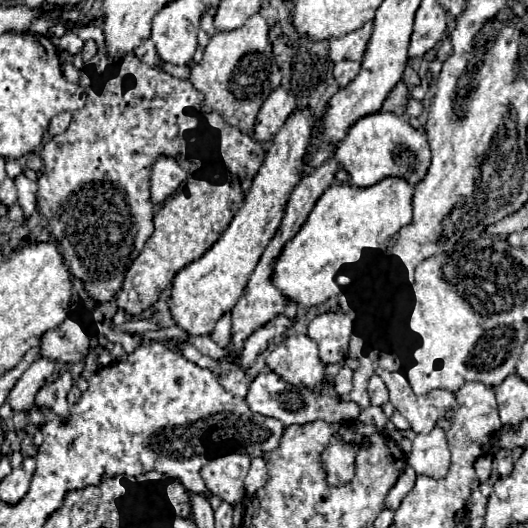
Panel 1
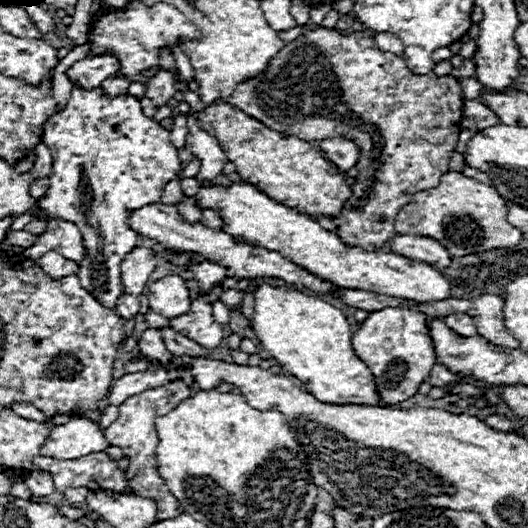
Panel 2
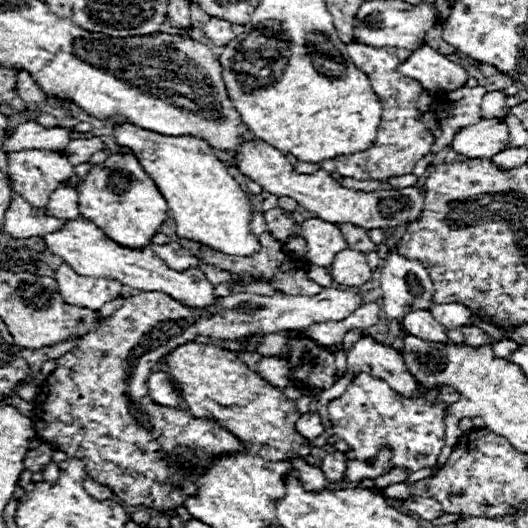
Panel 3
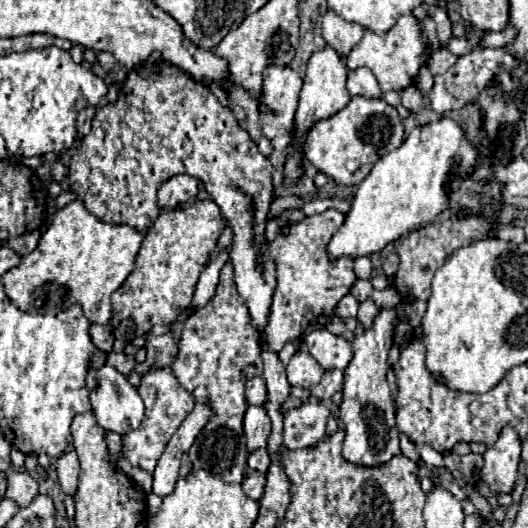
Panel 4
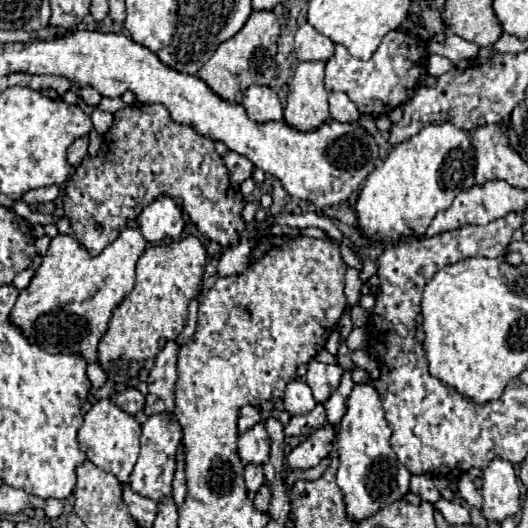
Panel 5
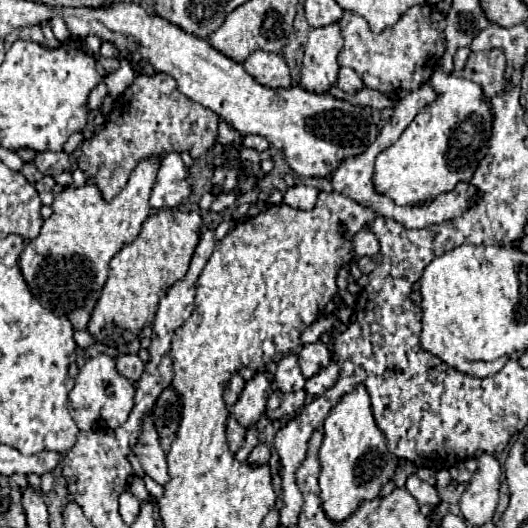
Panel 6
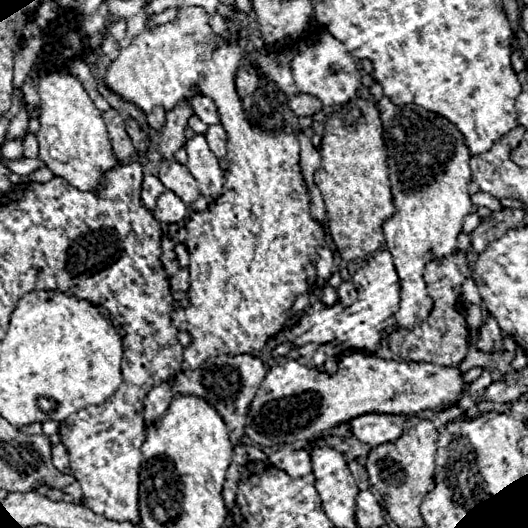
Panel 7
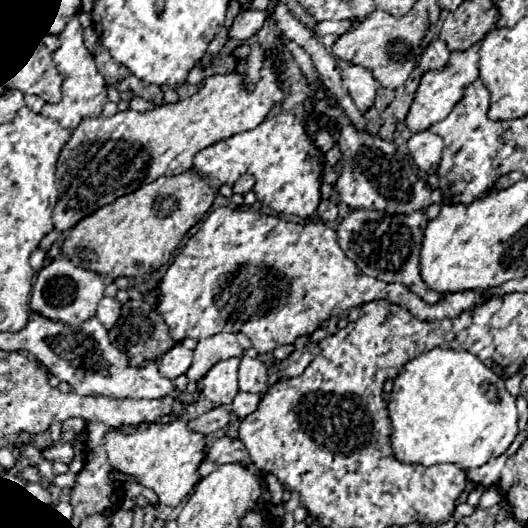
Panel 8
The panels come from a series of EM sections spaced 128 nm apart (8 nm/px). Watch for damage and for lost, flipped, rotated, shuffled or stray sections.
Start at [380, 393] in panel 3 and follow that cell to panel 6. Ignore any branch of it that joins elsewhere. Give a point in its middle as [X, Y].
[154, 460]

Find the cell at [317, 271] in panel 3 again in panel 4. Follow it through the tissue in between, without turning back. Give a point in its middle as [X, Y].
[288, 351]

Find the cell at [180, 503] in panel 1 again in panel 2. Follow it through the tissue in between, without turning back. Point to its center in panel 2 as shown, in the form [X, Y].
[38, 187]

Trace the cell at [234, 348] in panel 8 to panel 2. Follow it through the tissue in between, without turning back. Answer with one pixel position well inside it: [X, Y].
[64, 238]

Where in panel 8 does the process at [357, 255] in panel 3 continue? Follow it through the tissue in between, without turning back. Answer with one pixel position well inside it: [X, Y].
[219, 386]

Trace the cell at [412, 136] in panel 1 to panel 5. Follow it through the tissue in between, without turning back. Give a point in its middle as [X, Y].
[308, 164]

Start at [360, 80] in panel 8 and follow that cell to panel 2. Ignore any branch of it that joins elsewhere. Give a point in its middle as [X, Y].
[425, 250]

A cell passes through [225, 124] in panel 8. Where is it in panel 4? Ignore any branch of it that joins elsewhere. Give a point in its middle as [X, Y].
[81, 261]

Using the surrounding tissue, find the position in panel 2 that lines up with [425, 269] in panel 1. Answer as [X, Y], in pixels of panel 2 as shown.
[275, 416]

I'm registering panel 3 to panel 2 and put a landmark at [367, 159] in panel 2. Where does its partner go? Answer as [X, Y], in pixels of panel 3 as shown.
[132, 384]

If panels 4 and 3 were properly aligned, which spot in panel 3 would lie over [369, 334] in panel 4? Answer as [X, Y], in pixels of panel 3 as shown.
[318, 204]

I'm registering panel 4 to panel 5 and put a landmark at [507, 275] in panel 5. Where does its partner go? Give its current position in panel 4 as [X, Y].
[519, 263]

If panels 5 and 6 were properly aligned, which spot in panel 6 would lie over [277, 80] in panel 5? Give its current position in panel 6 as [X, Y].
[286, 51]

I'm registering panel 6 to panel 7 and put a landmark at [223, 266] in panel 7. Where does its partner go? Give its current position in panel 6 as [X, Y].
[299, 286]

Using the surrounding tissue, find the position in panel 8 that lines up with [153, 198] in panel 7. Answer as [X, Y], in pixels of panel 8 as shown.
[255, 393]

